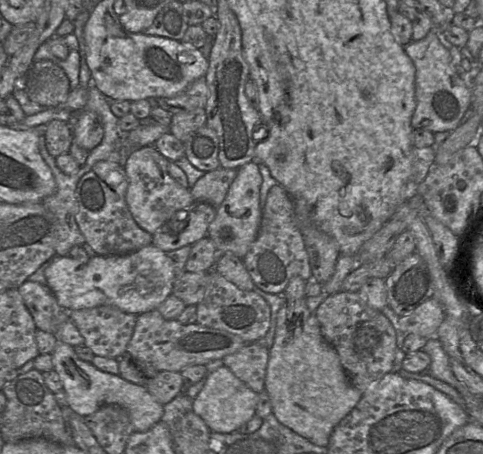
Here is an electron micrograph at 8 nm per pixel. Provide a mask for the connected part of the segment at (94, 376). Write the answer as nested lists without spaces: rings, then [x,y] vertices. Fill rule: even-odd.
[[[57,340],[52,361],[54,370],[62,381],[69,407],[81,417],[93,414],[103,405],[117,404],[128,412],[134,432],[145,432],[161,420],[163,405],[156,401],[145,386],[100,371],[91,362],[81,360],[73,346]]]

